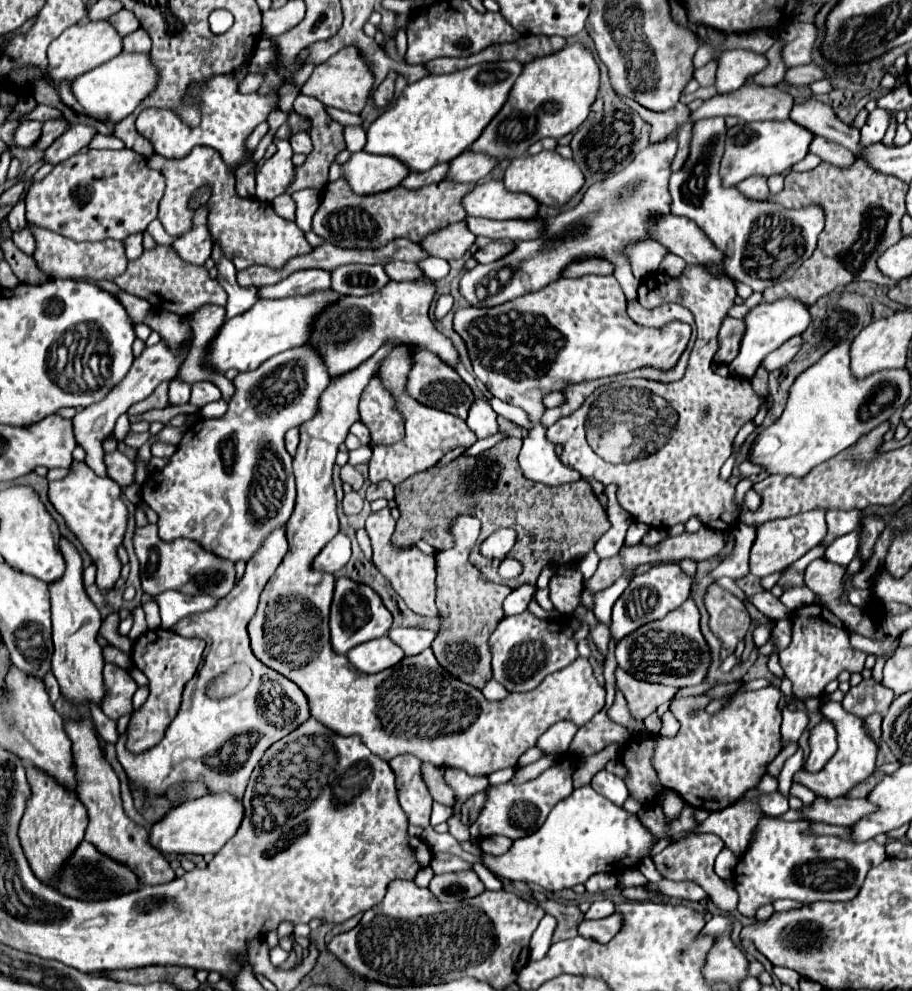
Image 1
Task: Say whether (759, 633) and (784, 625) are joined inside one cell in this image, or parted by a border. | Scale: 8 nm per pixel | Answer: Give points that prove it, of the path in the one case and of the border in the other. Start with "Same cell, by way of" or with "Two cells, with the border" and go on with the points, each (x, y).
Two cells, with the border (758, 648), (765, 645), (765, 643), (769, 641), (773, 625)

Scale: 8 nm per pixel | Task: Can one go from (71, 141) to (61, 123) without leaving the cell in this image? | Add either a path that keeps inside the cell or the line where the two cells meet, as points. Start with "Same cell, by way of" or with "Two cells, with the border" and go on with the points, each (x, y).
Two cells, with the border (45, 152), (55, 139), (58, 139), (60, 136), (63, 136), (63, 133), (67, 132), (70, 124)

